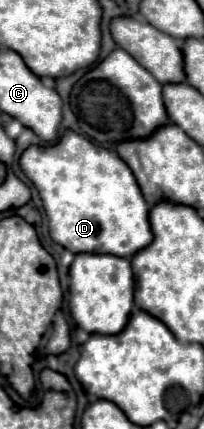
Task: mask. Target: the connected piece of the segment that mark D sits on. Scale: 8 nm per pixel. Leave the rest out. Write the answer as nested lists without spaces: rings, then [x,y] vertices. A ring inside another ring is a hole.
[[[66,130],[56,144],[26,148],[20,168],[40,194],[52,240],[66,250],[126,258],[150,244],[148,204],[128,164],[116,152]]]

